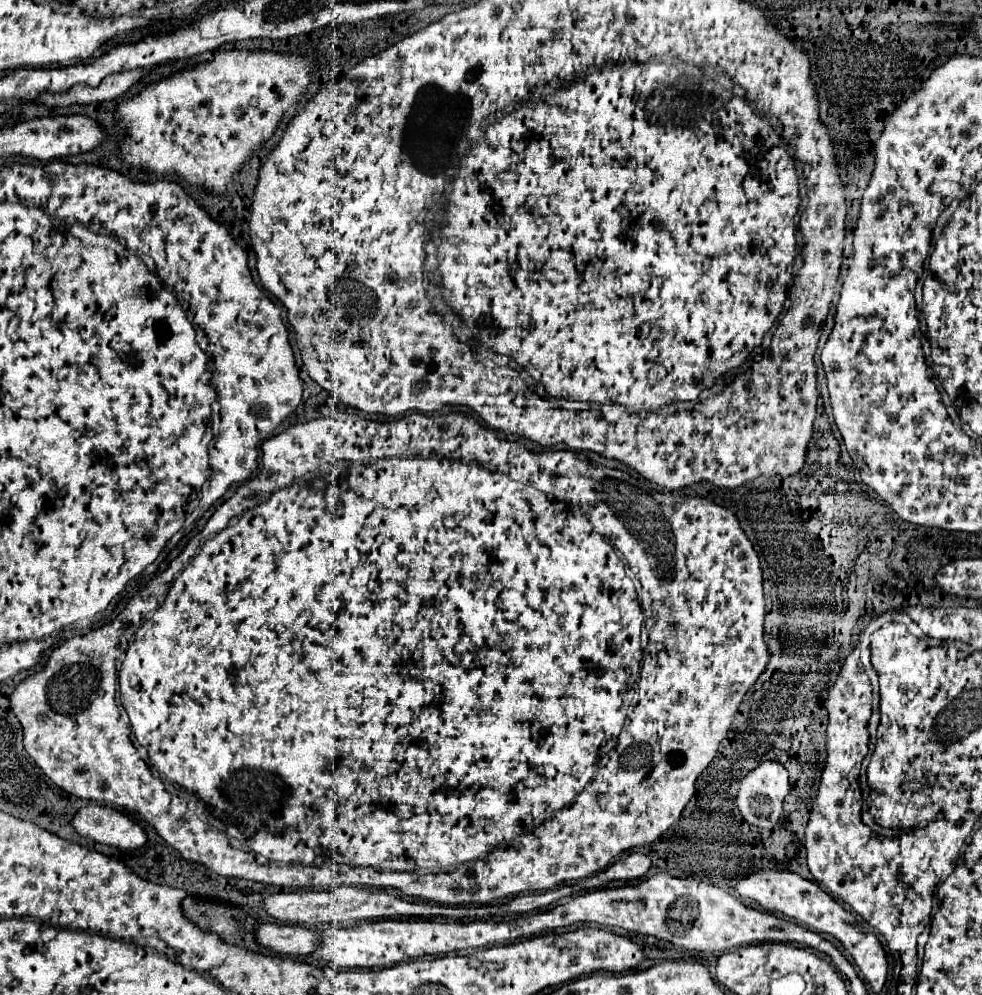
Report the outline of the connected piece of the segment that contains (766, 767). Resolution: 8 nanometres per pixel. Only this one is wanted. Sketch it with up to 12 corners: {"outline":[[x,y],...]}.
{"outline":[[766,759],[740,781],[746,823],[772,829],[790,789],[788,771]]}

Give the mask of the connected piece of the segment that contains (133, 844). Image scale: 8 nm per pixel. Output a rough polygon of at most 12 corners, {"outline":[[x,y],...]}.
{"outline":[[106,805],[82,807],[72,827],[94,843],[134,851],[138,821]]}

